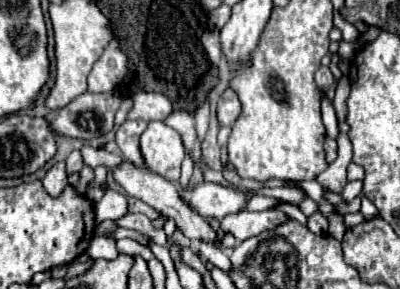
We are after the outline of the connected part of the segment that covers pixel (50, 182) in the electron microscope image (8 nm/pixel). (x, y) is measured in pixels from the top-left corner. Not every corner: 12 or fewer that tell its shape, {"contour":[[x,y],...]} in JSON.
{"contour":[[56,163],[44,175],[44,189],[58,197],[68,187],[64,163]]}

